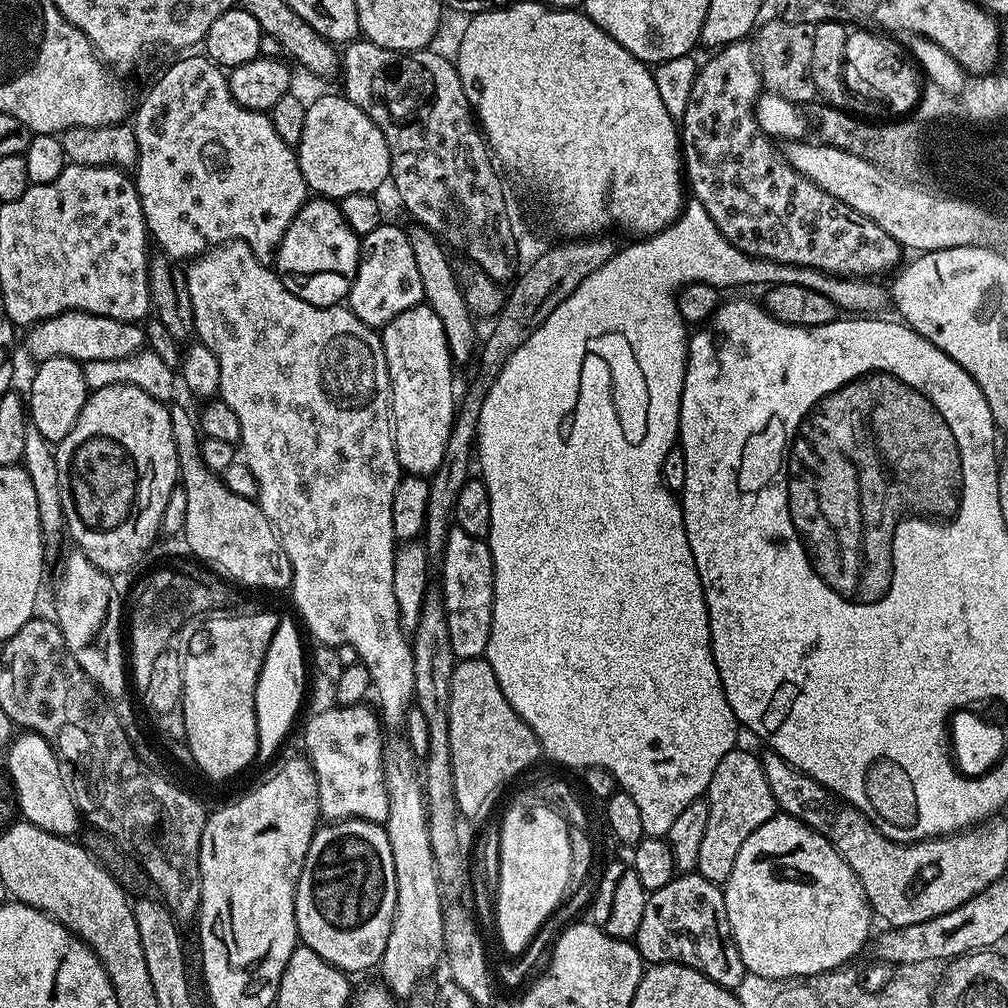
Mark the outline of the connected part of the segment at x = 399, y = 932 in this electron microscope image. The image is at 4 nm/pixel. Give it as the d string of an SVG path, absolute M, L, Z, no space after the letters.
M385 739L384 788L390 798L386 827L390 838L390 854L394 854L396 913L390 926L390 938L386 938L386 950L380 959L378 972L384 975L382 980L388 991L397 998L411 997L421 987L423 980L420 979L435 970L436 963L441 963L444 954L446 902L434 866L434 850L430 850L428 805L424 803L422 772L417 760L405 739Z

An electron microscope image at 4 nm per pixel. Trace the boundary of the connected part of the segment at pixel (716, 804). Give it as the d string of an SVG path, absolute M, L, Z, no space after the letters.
M733 748L722 762L718 762L718 770L714 770L714 778L710 778L706 793L710 818L706 822L702 847L698 850L696 872L711 884L721 886L730 878L730 870L734 870L734 860L746 838L778 812L774 794L770 794L770 782L766 782L766 774L760 765L760 756L743 752L742 748Z

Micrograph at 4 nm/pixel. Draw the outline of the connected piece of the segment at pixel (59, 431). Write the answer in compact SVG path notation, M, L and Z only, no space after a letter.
M59 356L39 361L35 367L32 385L26 391L28 418L30 424L38 428L42 438L55 446L66 438L66 434L70 434L70 430L74 430L74 422L78 422L78 414L82 414L82 406L88 401L90 389L79 360Z

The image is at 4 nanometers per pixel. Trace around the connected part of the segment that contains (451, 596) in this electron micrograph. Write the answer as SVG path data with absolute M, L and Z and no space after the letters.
M455 526L449 528L442 566L444 566L442 591L446 626L450 626L450 646L454 646L457 661L481 659L490 642L494 598L494 566L487 539L474 538L466 534L466 530Z

